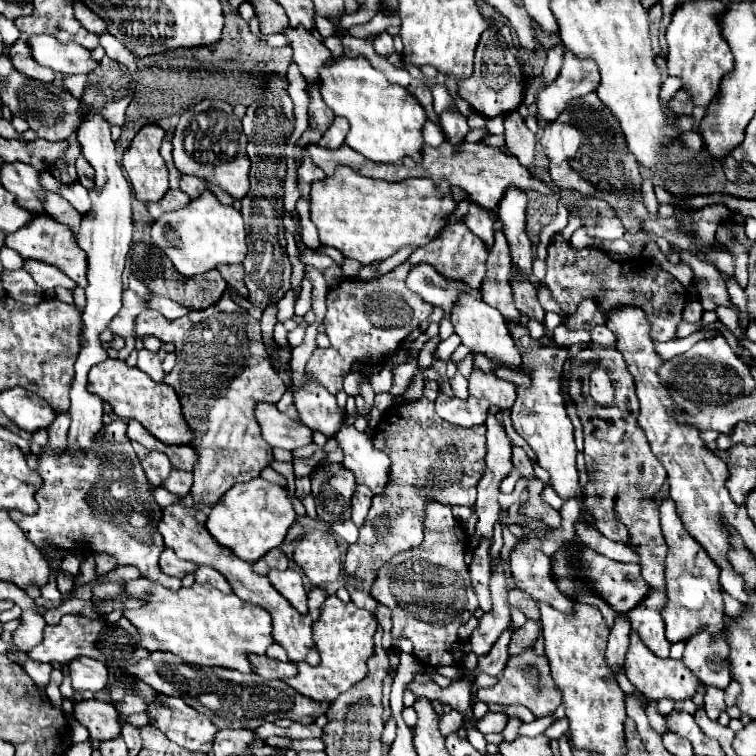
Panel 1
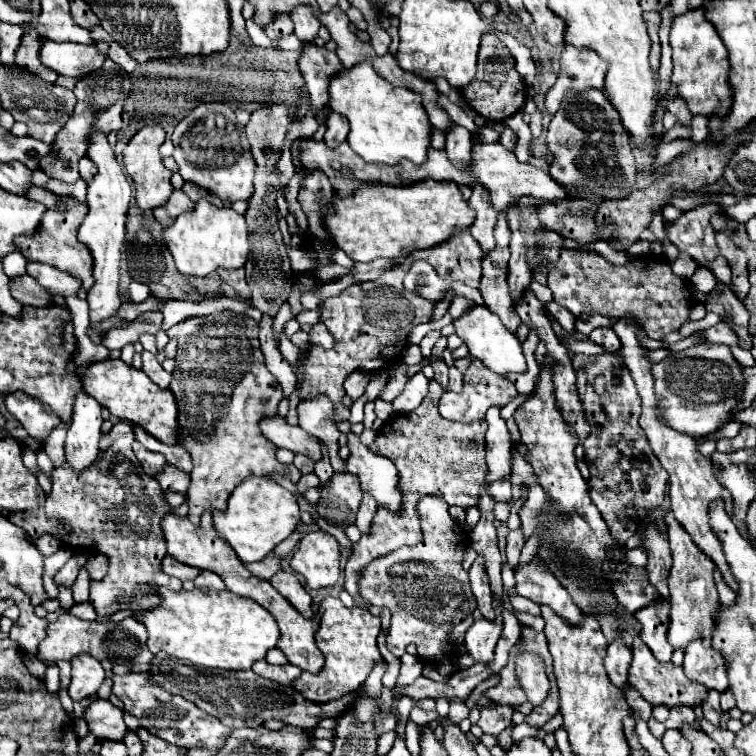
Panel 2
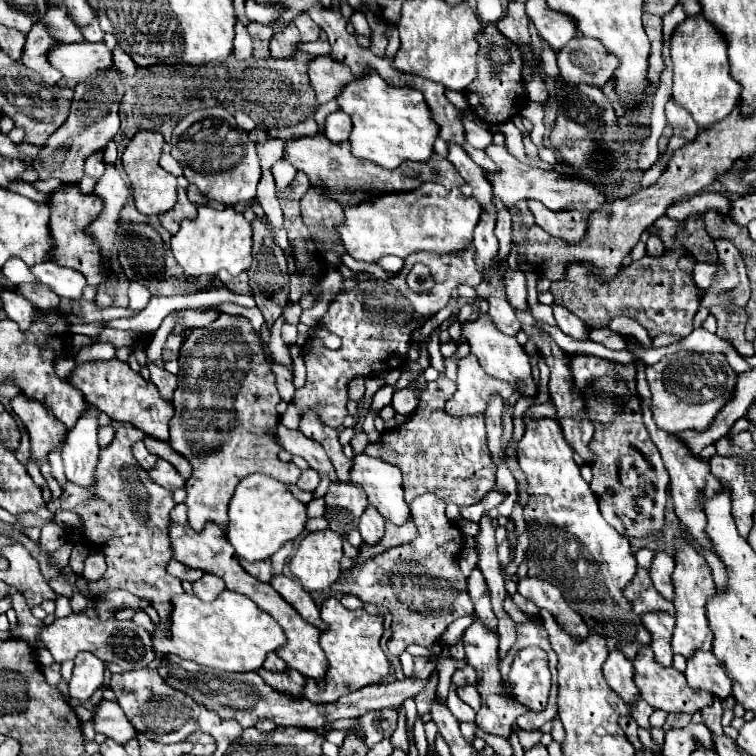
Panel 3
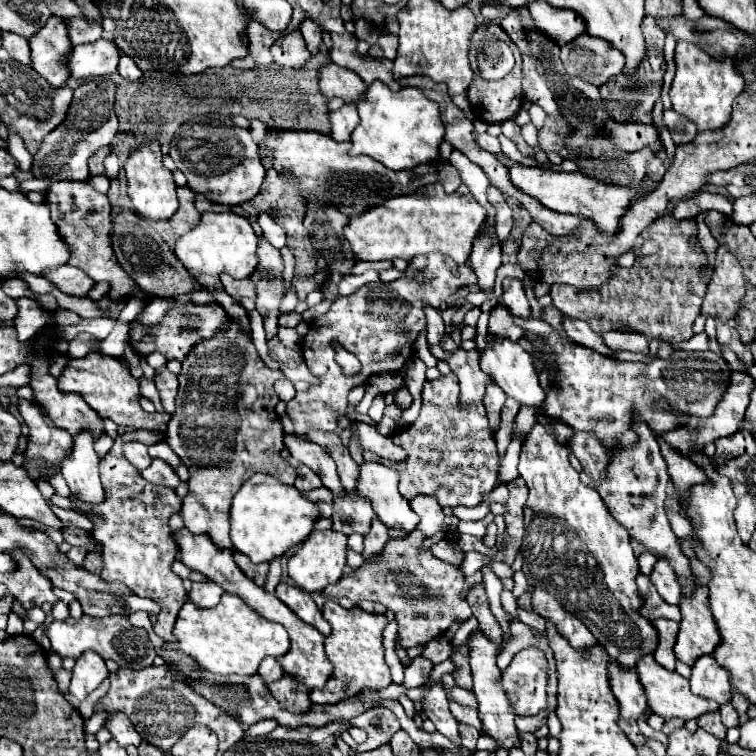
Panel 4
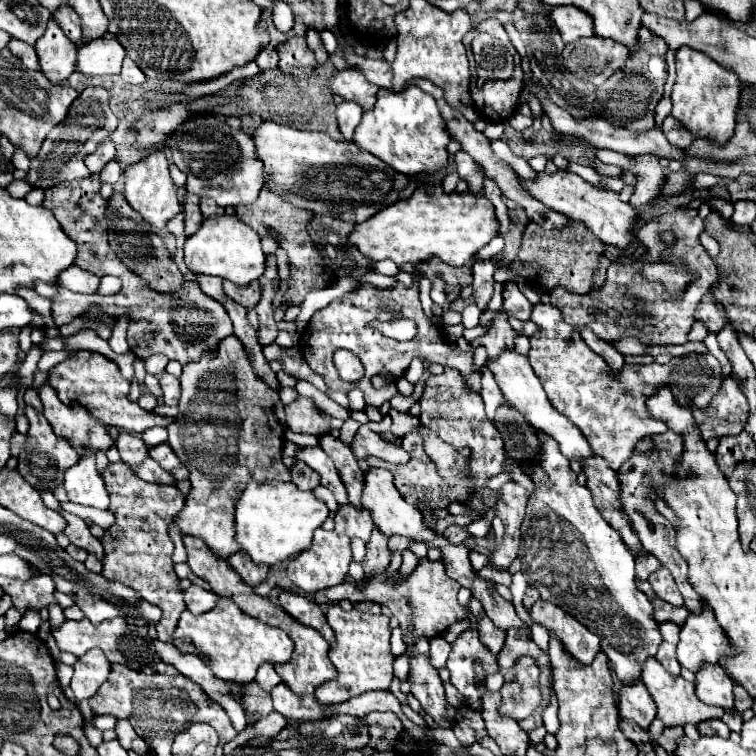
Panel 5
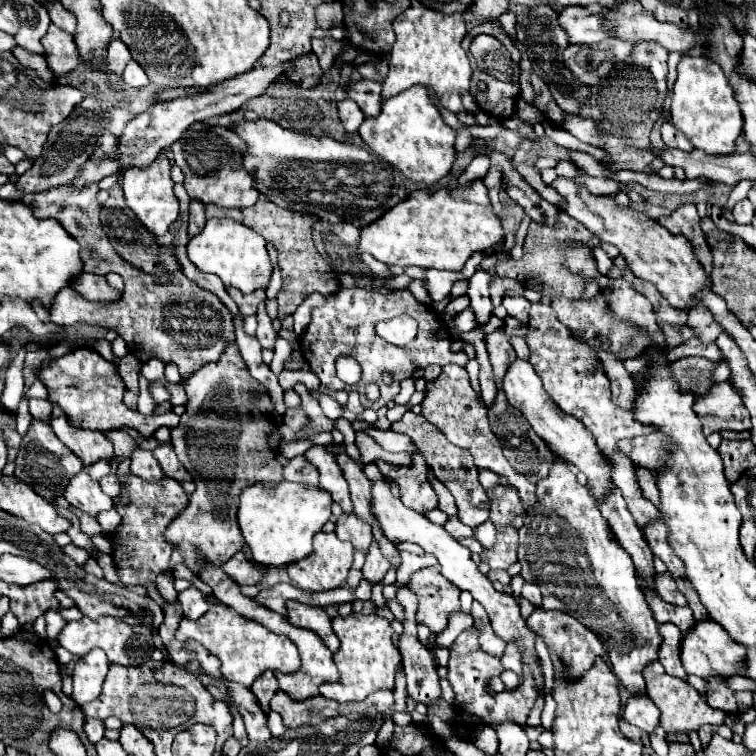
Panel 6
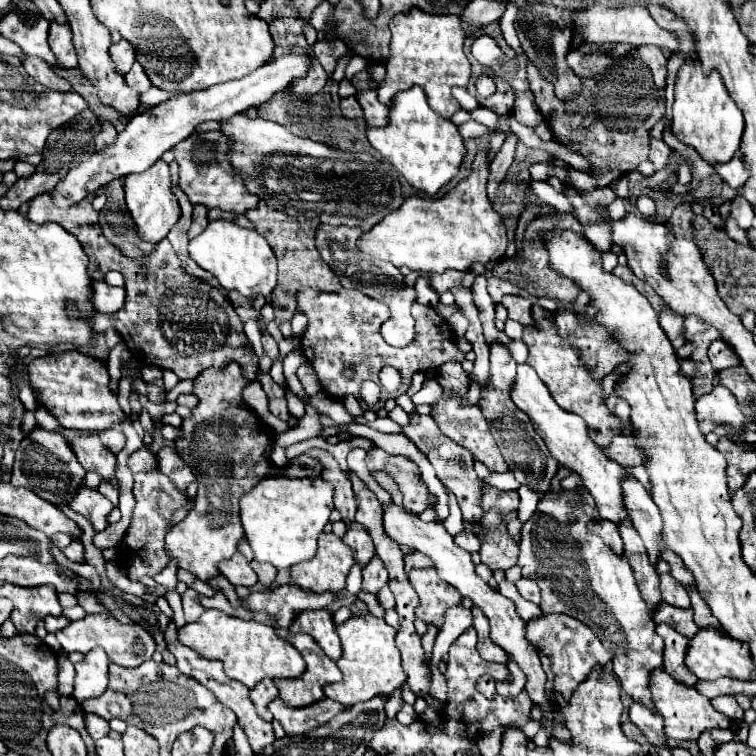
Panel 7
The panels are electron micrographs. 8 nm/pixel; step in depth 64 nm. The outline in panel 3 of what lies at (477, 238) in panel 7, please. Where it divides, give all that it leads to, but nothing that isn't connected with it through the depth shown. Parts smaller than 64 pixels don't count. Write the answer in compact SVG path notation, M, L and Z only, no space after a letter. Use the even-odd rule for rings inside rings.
M426 182L412 192L378 194L358 204L346 204L346 218L338 224L338 234L346 252L362 262L378 262L390 254L406 258L420 250L456 252L472 242L480 212L480 204L474 198L466 198L458 188L446 190L442 184Z

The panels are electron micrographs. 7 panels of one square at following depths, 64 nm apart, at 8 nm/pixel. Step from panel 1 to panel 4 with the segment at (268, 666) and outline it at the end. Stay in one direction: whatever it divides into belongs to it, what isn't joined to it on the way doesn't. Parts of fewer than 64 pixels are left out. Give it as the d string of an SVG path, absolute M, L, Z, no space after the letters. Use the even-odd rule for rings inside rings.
M282 676L280 680L276 680L276 684L268 684L268 688L280 700L280 704L284 708L288 708L290 712L296 712L296 714L306 712L310 706L304 684L296 684L296 680L292 680L292 676Z

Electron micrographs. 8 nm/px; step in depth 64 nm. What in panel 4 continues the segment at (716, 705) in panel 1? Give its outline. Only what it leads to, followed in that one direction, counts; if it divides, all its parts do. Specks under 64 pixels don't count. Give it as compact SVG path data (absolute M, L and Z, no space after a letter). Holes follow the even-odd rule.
M716 710L716 712L708 712L708 714L700 716L698 726L700 726L700 728L704 728L706 732L714 734L714 736L716 736L716 738L720 738L720 740L724 740L724 736L726 736L726 726L720 722L720 712L718 712L718 710Z

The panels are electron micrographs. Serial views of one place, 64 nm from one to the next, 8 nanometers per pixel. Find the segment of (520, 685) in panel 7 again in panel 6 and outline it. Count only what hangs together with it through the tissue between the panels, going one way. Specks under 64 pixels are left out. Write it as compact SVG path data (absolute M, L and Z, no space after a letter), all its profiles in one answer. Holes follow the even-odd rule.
M513 642L507 644L506 650L504 650L504 656L502 656L500 660L502 660L502 666L504 666L505 669L513 670L517 675L519 675L519 684L521 684L523 672L518 646Z

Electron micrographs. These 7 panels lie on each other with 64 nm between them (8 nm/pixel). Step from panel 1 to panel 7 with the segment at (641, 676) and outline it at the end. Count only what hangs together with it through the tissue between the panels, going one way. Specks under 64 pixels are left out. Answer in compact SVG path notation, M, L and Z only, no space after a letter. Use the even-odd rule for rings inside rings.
M656 668L656 672L652 672L650 692L652 692L652 700L656 704L656 710L664 718L664 732L666 732L668 738L674 738L674 740L698 740L700 732L704 732L704 730L728 728L730 726L728 716L724 716L722 712L716 712L708 698L698 694L696 688L680 684L672 676L668 676L662 668Z

